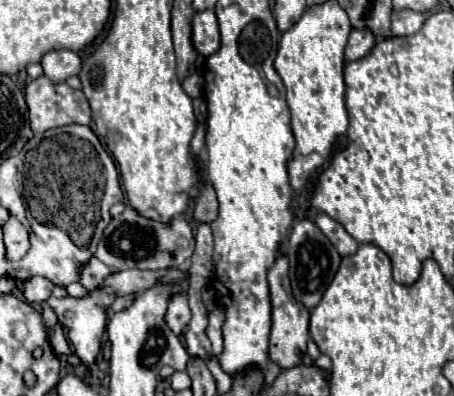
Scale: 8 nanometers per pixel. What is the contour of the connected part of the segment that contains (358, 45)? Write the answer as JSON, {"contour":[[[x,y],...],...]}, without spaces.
{"contour":[[[363,28],[363,30],[353,30],[345,48],[345,60],[353,62],[355,58],[363,58],[363,54],[367,54],[367,50],[371,50],[371,46],[375,44],[375,34],[371,28]]]}

